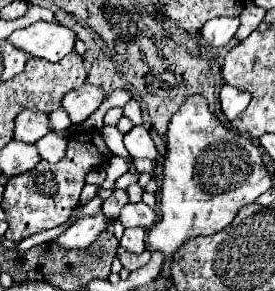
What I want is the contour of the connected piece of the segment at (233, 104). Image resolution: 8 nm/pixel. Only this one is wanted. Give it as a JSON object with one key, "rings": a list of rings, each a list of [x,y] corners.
{"rings":[[[224,84],[222,90],[220,90],[220,104],[222,104],[224,116],[228,120],[234,120],[234,116],[244,112],[244,108],[250,104],[250,96],[248,96],[246,90]]]}

